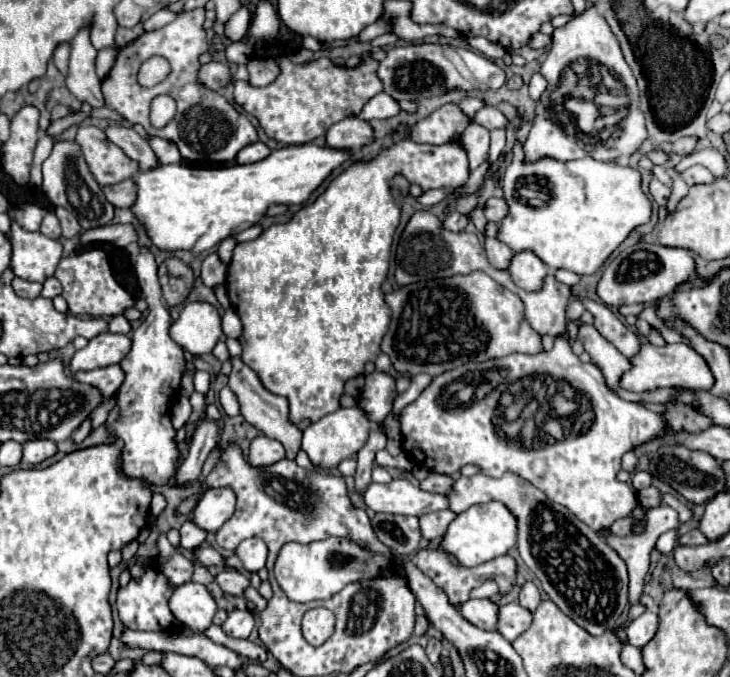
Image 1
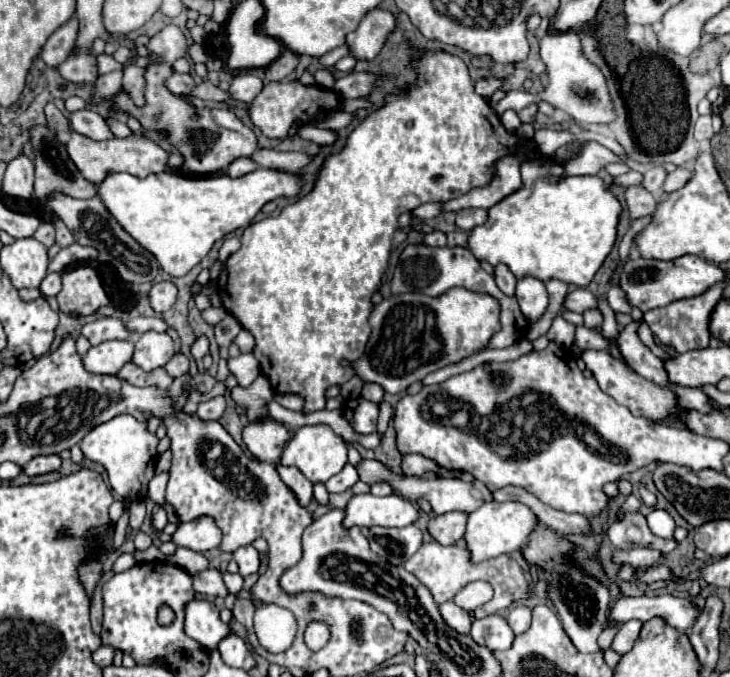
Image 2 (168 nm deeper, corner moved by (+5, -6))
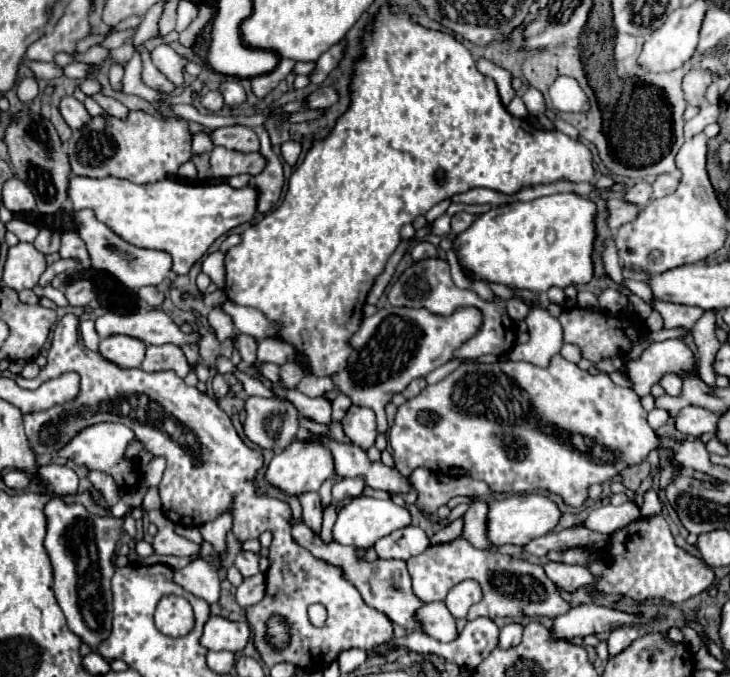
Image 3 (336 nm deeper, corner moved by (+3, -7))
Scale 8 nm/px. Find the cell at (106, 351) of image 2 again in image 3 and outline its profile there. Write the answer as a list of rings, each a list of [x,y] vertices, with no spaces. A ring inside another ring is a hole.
[[[116,334],[114,338],[100,340],[100,354],[108,362],[120,366],[120,368],[138,368],[144,358],[146,346],[138,342],[136,338],[126,338]]]

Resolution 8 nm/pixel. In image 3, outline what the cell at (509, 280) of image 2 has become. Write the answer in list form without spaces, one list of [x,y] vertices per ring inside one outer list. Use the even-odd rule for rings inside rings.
[[[510,298],[506,302],[508,306],[508,314],[512,320],[522,320],[526,316],[526,310],[528,310],[528,304],[522,300],[522,298]]]

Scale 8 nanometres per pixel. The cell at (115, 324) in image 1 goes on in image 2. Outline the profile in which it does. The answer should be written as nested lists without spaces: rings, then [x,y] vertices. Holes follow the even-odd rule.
[[[136,317],[132,321],[126,323],[126,327],[130,331],[138,331],[138,333],[144,333],[144,331],[158,331],[158,333],[164,333],[170,329],[170,325],[160,319],[160,317]]]

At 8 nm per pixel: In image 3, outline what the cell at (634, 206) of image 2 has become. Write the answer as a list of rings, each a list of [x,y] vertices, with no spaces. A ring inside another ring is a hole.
[[[610,198],[608,200],[608,224],[612,230],[618,230],[622,224],[632,222],[640,214],[640,206],[628,202],[626,198]]]

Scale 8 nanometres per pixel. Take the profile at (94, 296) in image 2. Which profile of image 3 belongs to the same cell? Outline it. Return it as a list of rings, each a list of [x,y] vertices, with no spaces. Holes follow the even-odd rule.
[[[80,278],[80,280],[74,280],[66,286],[64,290],[64,296],[68,298],[70,306],[86,306],[90,302],[96,300],[96,292],[94,292],[94,286],[90,280],[86,278]]]

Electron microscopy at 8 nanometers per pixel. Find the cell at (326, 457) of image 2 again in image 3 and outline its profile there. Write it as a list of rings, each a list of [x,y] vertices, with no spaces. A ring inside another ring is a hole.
[[[296,438],[286,450],[276,454],[266,470],[266,480],[272,482],[274,486],[282,488],[286,494],[302,494],[302,492],[312,492],[322,486],[324,480],[334,476],[334,458],[332,452],[320,442],[312,438]]]

